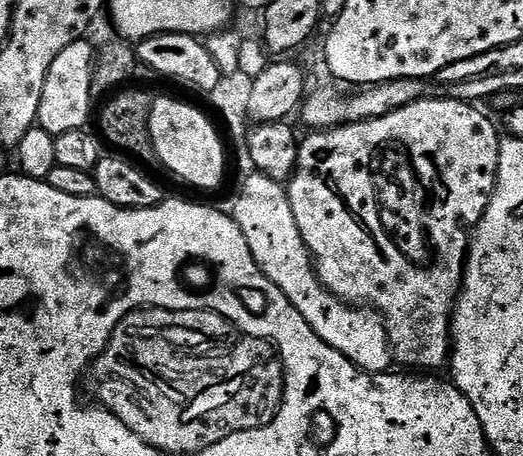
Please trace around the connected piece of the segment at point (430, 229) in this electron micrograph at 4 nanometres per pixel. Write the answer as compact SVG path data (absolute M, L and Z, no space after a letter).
M431 97L429 99L421 99L415 103L404 105L400 109L396 109L392 113L388 113L384 117L376 117L368 121L360 121L359 123L349 123L343 127L334 127L330 131L316 131L307 134L307 139L303 138L298 145L298 168L294 170L294 175L288 181L288 194L290 196L290 204L292 205L292 213L296 217L296 225L300 229L300 237L304 237L306 247L310 251L310 257L314 261L314 270L318 273L318 280L332 292L339 301L349 301L354 305L365 305L367 308L373 309L386 320L387 328L392 332L392 351L400 362L406 366L406 369L418 369L414 367L423 367L423 372L434 373L437 367L447 366L448 360L452 355L452 312L456 306L458 292L462 289L462 276L466 265L466 257L470 253L470 241L472 232L477 227L478 222L484 217L484 213L490 204L490 198L494 195L494 190L498 184L498 162L502 156L503 140L498 139L498 131L494 128L494 123L473 103L461 103L458 99L448 99L445 97Z

